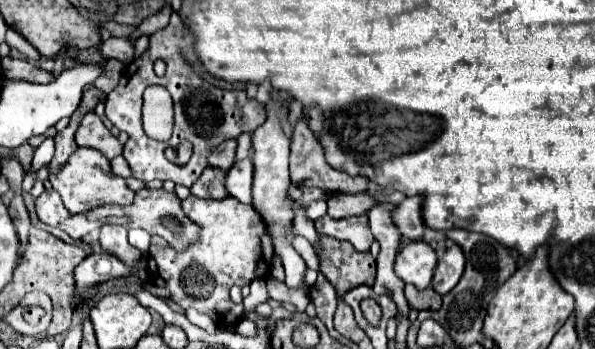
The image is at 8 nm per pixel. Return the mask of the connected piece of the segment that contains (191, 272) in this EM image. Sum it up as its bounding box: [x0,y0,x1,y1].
[149,195,269,315]

